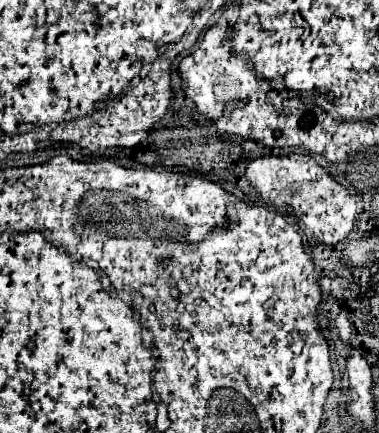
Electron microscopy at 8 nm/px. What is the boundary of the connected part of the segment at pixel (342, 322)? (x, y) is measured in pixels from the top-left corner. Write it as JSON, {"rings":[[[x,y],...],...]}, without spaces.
{"rings":[[[344,311],[336,317],[336,331],[338,331],[340,339],[342,339],[346,345],[352,345],[352,341],[350,341],[350,335],[352,335],[352,325],[350,325],[348,315],[346,315]]]}

